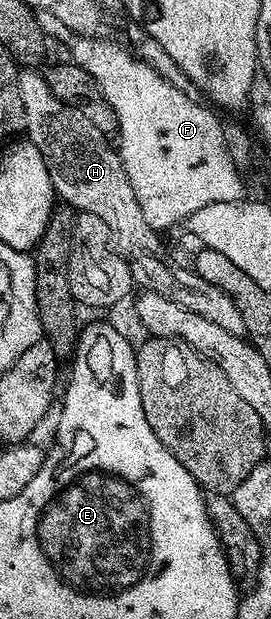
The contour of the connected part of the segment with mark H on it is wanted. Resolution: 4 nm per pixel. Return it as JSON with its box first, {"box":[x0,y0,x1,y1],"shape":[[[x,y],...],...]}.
{"box":[19,68,243,335],"shape":[[[23,68],[19,71],[19,91],[21,92],[21,104],[25,108],[26,141],[31,142],[45,156],[45,164],[49,168],[49,180],[53,180],[53,188],[56,195],[66,205],[76,211],[101,216],[105,224],[109,224],[111,244],[115,251],[129,264],[132,283],[143,290],[152,290],[161,296],[169,296],[173,304],[181,304],[181,308],[189,308],[191,312],[197,312],[199,316],[205,316],[213,324],[221,324],[230,334],[242,335],[243,314],[237,308],[237,304],[221,288],[209,284],[209,280],[201,280],[194,270],[177,268],[170,255],[168,247],[163,246],[160,231],[153,229],[141,212],[141,204],[137,204],[137,196],[133,192],[133,184],[129,184],[129,176],[125,176],[123,162],[119,159],[119,151],[114,145],[106,146],[105,136],[88,120],[82,112],[77,112],[69,104],[57,100],[53,96],[53,88],[49,88],[46,77],[38,69]]]}

